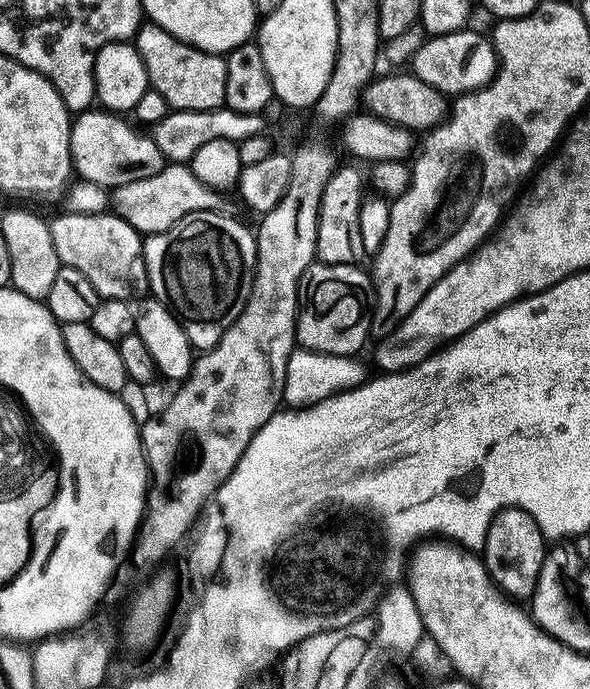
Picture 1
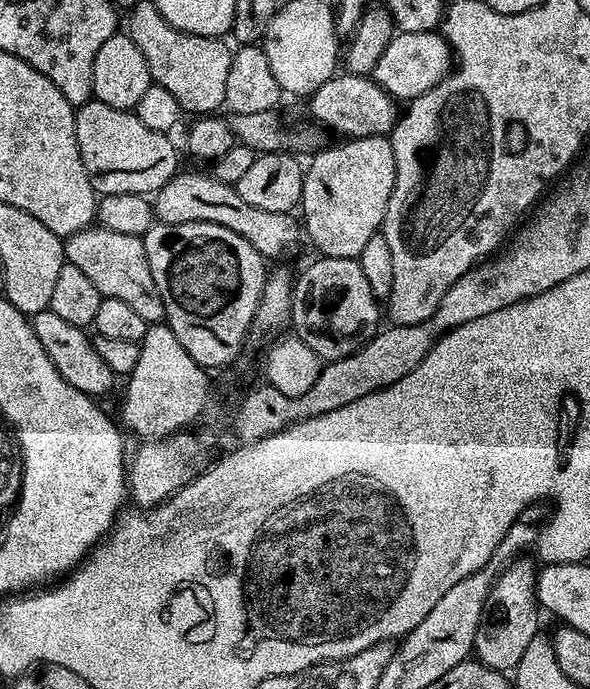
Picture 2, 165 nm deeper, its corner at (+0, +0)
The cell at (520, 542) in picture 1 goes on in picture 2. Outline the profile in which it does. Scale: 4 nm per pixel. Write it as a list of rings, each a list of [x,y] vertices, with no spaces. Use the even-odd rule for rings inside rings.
[[[517,558],[497,575],[488,595],[484,619],[480,621],[480,630],[476,634],[474,645],[475,659],[491,668],[493,672],[511,673],[520,663],[526,646],[540,635],[540,616],[542,609],[536,598],[537,565],[532,565],[528,558]]]

